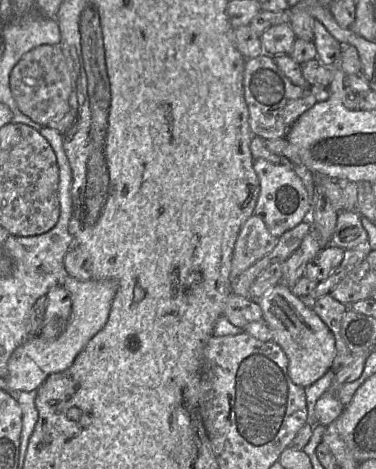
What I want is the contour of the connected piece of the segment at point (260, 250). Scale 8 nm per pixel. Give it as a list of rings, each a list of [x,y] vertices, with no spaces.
[[[257,215],[249,217],[242,225],[235,242],[231,261],[231,279],[269,254],[277,242],[278,237],[269,232],[261,217]]]

